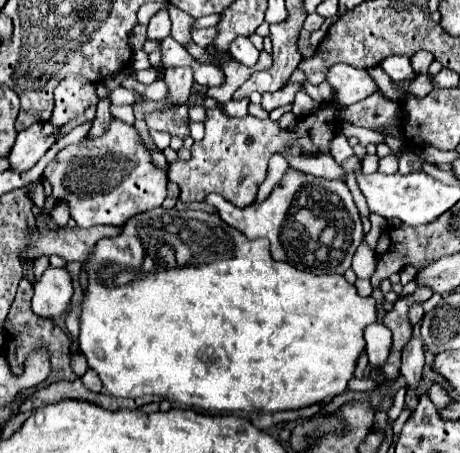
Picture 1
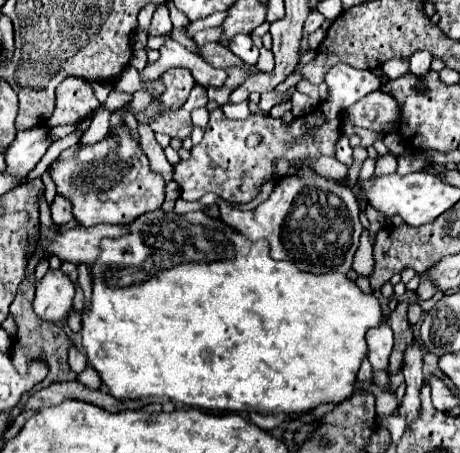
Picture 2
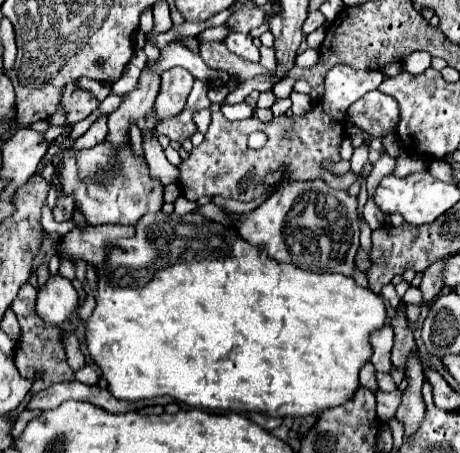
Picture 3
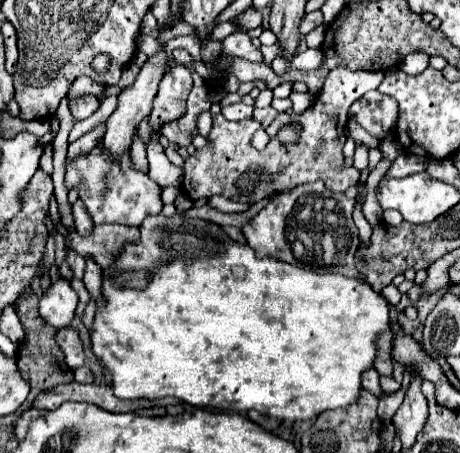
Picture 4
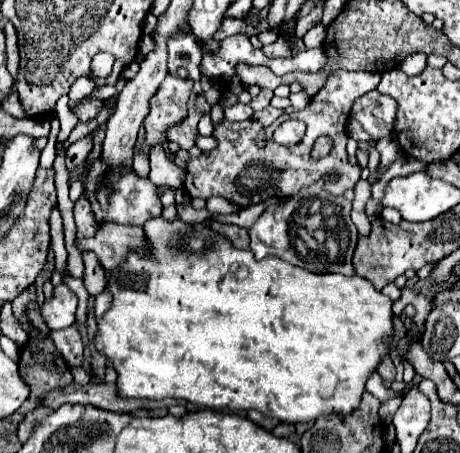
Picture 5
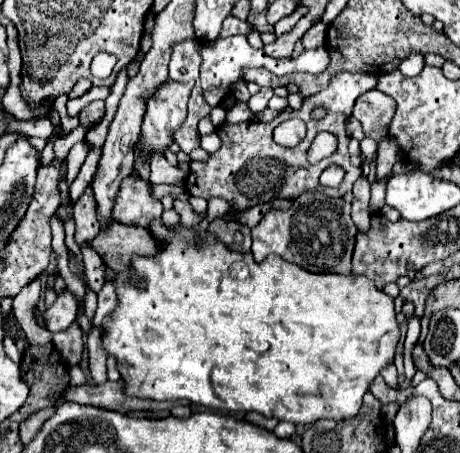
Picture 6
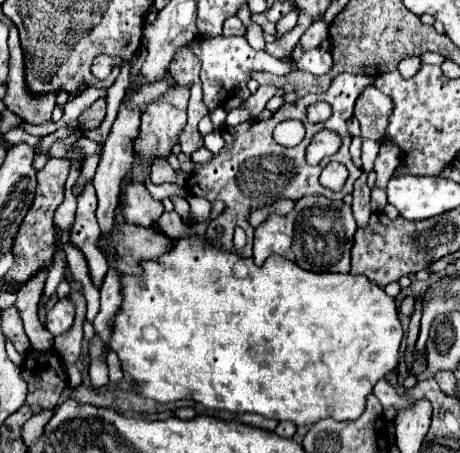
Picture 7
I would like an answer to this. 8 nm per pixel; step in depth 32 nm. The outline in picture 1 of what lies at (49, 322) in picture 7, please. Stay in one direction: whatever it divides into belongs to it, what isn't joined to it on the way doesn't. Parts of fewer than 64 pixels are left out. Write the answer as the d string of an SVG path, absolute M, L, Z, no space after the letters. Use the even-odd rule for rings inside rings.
M48 268L40 280L34 282L32 310L40 318L60 318L72 300L74 288L70 274L64 268Z

